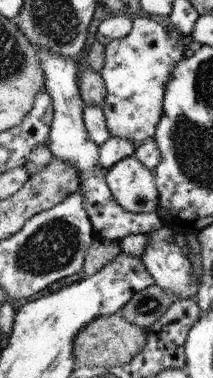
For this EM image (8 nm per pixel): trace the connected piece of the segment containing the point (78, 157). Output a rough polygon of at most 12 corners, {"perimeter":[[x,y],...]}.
{"perimeter":[[39,50],[54,114],[48,148],[79,166],[96,237],[119,242],[163,224],[120,206],[88,136],[79,65]]}

